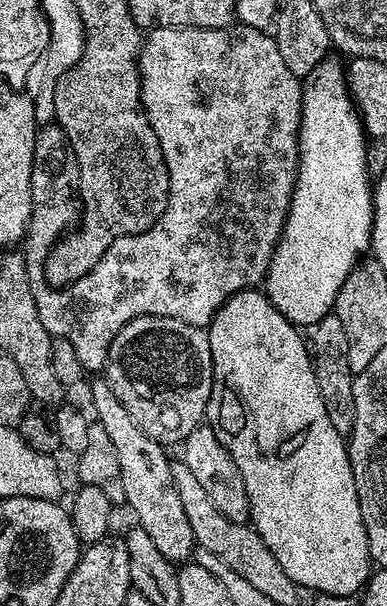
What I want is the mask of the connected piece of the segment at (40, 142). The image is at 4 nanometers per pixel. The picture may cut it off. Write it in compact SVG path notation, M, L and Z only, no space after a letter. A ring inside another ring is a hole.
M240 25L239 30L235 29L202 30L196 26L156 26L144 37L143 51L139 53L139 79L141 80L143 110L147 114L149 124L157 134L160 146L165 146L167 150L177 148L177 152L179 152L177 170L168 172L171 198L167 202L163 215L149 229L140 234L125 236L114 241L105 252L105 256L101 256L101 260L97 260L95 267L85 276L81 276L81 280L77 280L72 286L62 288L48 286L47 277L43 274L43 264L47 261L47 254L55 247L55 243L76 225L77 215L81 210L77 160L73 156L71 145L67 143L65 132L57 124L44 125L36 133L33 172L31 173L31 219L27 225L27 237L25 239L29 288L33 288L33 304L37 304L37 316L41 316L41 324L45 324L45 328L51 333L52 338L69 340L69 344L73 344L73 348L77 352L77 360L81 360L84 371L99 372L106 367L109 348L113 344L117 332L121 332L121 328L125 324L129 324L134 318L152 314L162 318L176 318L182 322L206 328L211 325L211 319L215 317L218 310L234 294L258 287L266 279L267 269L271 263L275 246L283 235L287 209L291 206L291 197L295 191L295 180L299 176L299 125L303 115L303 87L300 78L293 76L293 72L289 72L289 68L286 67L285 60L282 59L281 52L277 48L275 39L270 33L254 30L244 25Z

